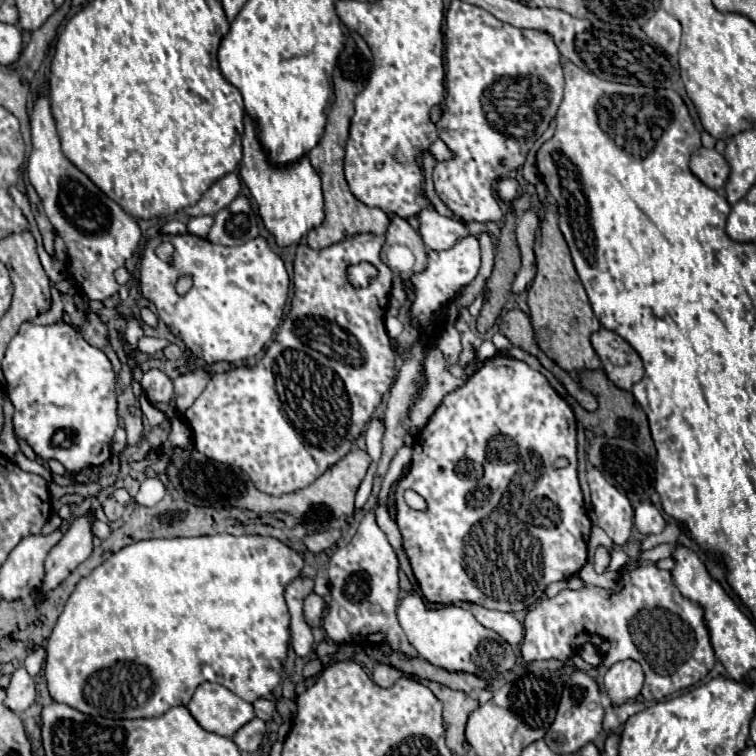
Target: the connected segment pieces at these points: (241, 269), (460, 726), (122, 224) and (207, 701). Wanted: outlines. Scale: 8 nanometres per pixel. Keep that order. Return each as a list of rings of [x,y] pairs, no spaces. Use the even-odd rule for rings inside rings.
[[[157,233],[147,241],[141,255],[139,287],[141,295],[155,305],[159,319],[167,323],[171,333],[179,337],[195,357],[213,365],[219,361],[237,363],[263,349],[281,323],[289,275],[281,257],[269,249],[267,239],[263,237],[255,237],[237,247],[223,247],[191,233]],[[161,241],[173,243],[175,251],[171,261],[163,261],[155,255],[155,247]],[[183,275],[193,279],[193,287],[187,295],[179,297],[175,293],[175,283]]]
[[[429,683],[433,695],[443,703],[443,725],[445,725],[445,743],[455,755],[467,755],[465,741],[465,723],[471,711],[477,709],[477,699],[471,699],[463,691],[453,691],[439,683]]]
[[[39,95],[31,111],[33,153],[29,157],[27,175],[39,193],[45,213],[57,235],[67,245],[69,271],[89,299],[107,299],[119,293],[113,271],[121,267],[137,249],[141,239],[139,225],[117,203],[113,203],[85,173],[81,173],[61,151],[55,121],[49,111],[49,99]]]
[[[201,683],[187,709],[205,731],[223,737],[233,737],[255,717],[251,703],[243,701],[219,683]]]

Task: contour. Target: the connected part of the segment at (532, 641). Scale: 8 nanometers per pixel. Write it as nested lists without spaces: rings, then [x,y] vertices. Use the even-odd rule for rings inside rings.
[[[653,563],[623,573],[615,589],[563,589],[555,597],[543,599],[525,617],[521,655],[525,661],[563,661],[573,657],[589,635],[599,635],[605,667],[621,659],[637,659],[643,665],[645,685],[641,695],[645,701],[659,701],[675,691],[697,685],[715,665],[703,607],[679,593],[671,571],[659,569]]]

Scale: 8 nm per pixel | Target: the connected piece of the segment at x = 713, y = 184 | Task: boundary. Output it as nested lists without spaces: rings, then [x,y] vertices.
[[[705,147],[697,149],[691,155],[689,169],[699,181],[703,181],[707,187],[715,191],[721,191],[729,177],[729,165],[725,157],[719,155],[715,149],[705,149]]]

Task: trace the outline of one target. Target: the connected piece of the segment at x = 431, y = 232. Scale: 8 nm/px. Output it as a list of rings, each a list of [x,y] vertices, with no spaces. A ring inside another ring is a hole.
[[[429,207],[419,213],[419,235],[427,249],[441,251],[453,247],[457,241],[471,233],[465,223],[443,217],[435,211],[435,207]]]

